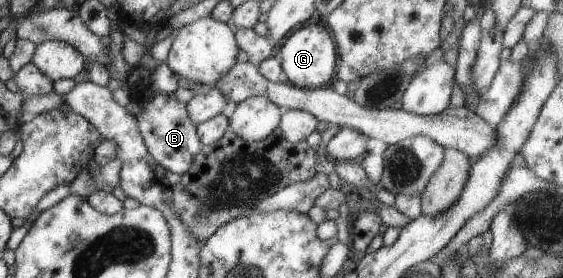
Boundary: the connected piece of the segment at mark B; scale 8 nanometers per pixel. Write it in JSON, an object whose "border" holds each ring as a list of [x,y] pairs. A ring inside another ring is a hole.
{"border":[[[153,94],[145,104],[141,104],[141,112],[137,114],[137,128],[141,139],[162,172],[169,172],[176,175],[185,174],[193,162],[193,156],[199,152],[201,144],[197,134],[196,126],[189,122],[185,104],[177,102],[172,94]]]}

